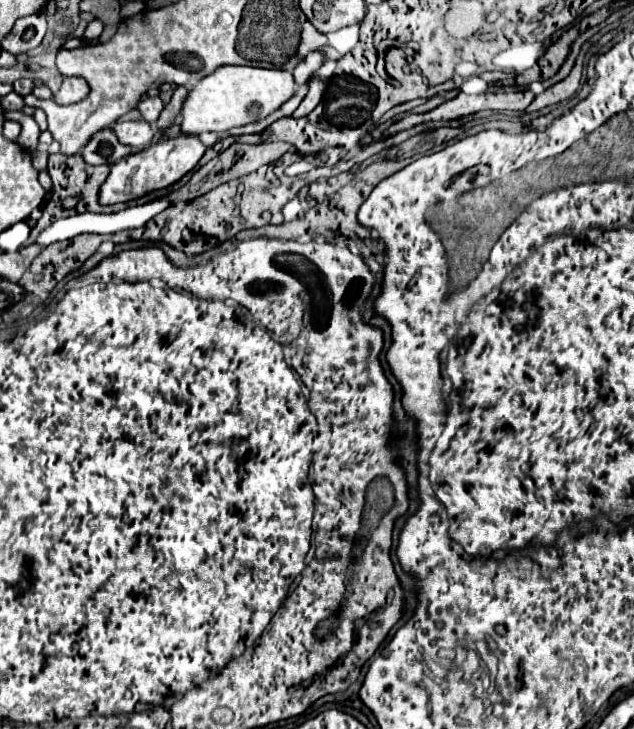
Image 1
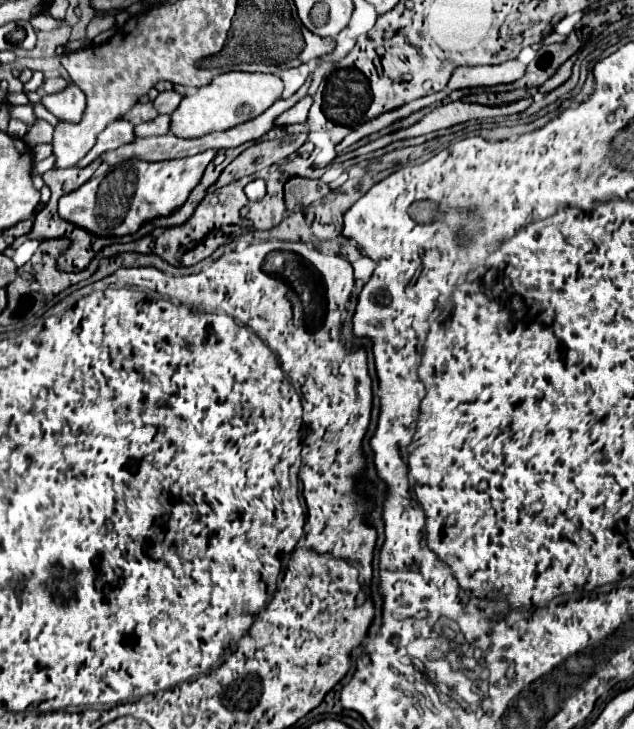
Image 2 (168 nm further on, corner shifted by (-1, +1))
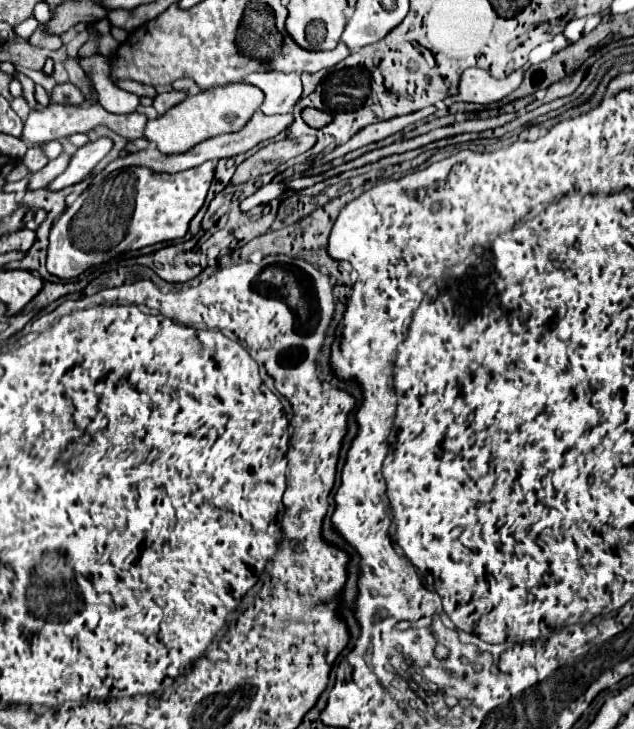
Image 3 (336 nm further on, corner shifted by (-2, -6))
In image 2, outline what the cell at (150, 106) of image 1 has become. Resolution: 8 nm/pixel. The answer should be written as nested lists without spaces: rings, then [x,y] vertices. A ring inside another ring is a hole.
[[[164,91],[154,99],[154,107],[156,107],[158,113],[168,113],[170,115],[178,107],[180,101],[182,101],[182,95],[178,95],[176,91]]]

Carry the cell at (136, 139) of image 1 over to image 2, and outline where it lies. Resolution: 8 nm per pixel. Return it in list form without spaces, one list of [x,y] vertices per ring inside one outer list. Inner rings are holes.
[[[118,119],[114,123],[110,123],[96,139],[96,145],[78,161],[78,165],[88,165],[90,161],[94,161],[98,155],[102,155],[104,151],[116,149],[118,145],[126,145],[130,141],[134,141],[134,125],[126,119]]]

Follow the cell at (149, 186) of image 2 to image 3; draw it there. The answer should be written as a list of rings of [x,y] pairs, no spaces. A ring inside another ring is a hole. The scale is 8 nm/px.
[[[213,162],[179,174],[157,174],[133,166],[95,180],[51,226],[45,262],[47,272],[61,280],[69,280],[123,252],[183,238],[189,230],[189,222],[205,202],[213,170]]]

